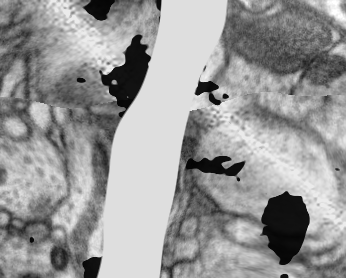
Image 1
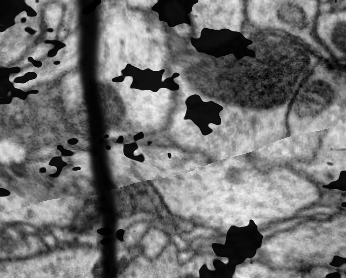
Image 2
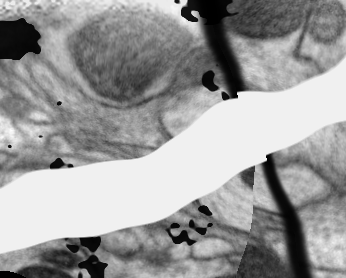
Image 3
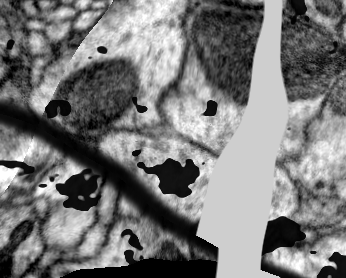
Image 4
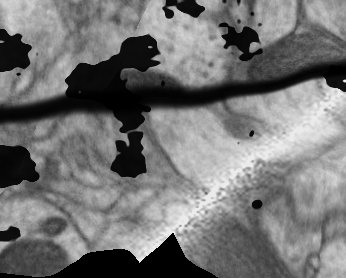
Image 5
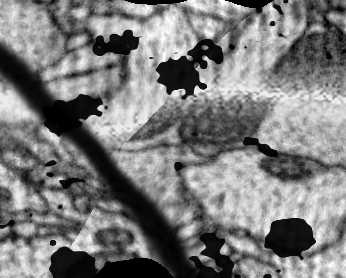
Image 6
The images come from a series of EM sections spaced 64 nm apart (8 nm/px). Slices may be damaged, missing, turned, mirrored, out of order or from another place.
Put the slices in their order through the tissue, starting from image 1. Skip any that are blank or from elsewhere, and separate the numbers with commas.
1, 4, 2, 5, 3, 6

